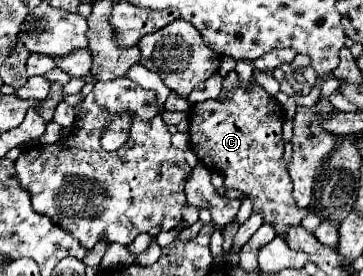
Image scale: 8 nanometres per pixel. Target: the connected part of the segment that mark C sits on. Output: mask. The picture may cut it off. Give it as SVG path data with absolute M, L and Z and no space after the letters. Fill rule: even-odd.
M233 71L225 81L219 99L207 99L201 103L191 105L189 109L189 141L195 151L195 155L201 159L201 163L217 171L225 177L225 189L239 189L253 201L253 211L261 211L263 219L273 225L273 229L283 235L287 227L297 227L305 215L311 213L311 209L299 209L293 199L293 183L287 173L287 167L283 165L283 109L281 105L263 89L263 87L249 87L243 89L237 81L237 73Z

